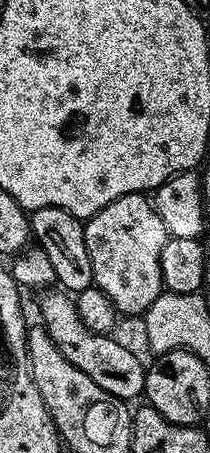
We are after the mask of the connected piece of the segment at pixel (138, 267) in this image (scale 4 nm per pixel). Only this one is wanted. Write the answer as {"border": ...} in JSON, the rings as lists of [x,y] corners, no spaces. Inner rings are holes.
{"border":[[[128,192],[122,198],[110,202],[102,210],[87,217],[84,238],[90,256],[93,285],[101,288],[106,298],[110,298],[117,313],[124,315],[125,312],[128,316],[139,317],[147,312],[148,307],[158,299],[164,288],[164,279],[160,273],[160,251],[170,238],[162,218],[156,213],[155,203],[143,192]]]}

